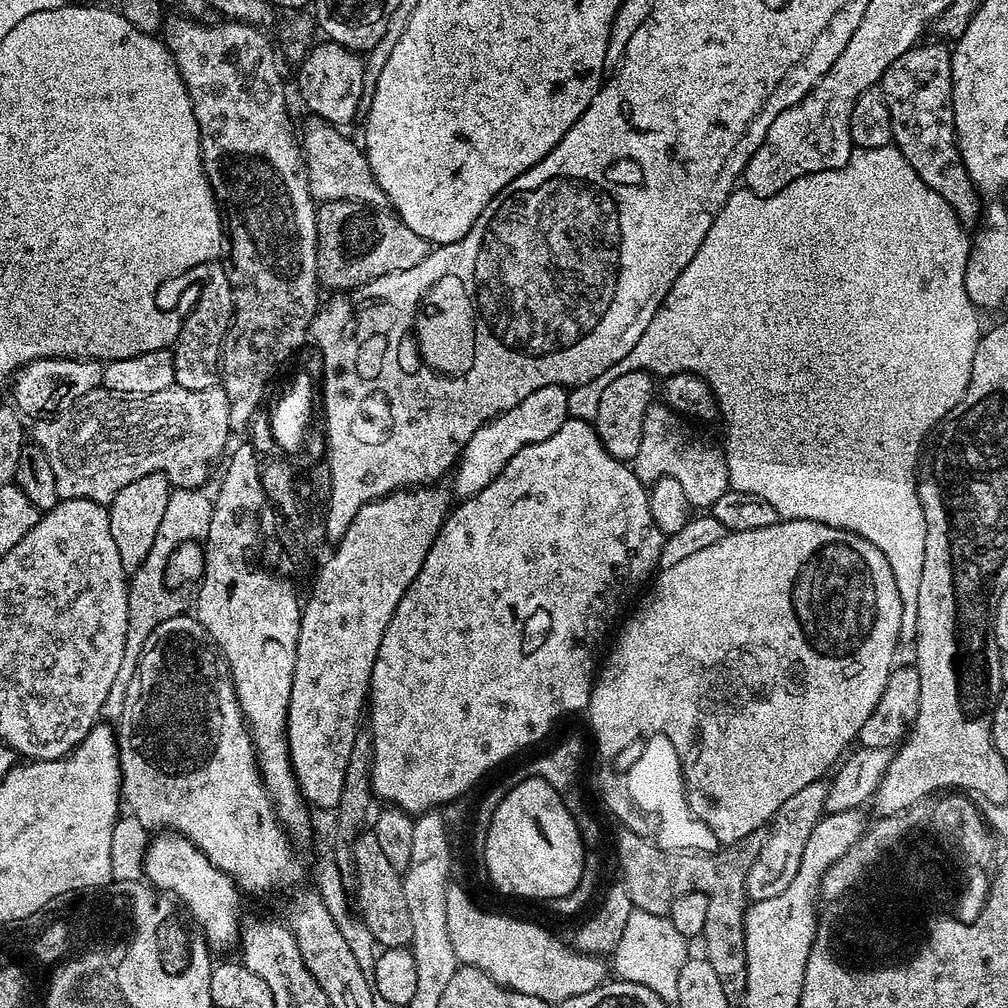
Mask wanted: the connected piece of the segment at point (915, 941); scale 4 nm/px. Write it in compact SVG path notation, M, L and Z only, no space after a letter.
M946 794L946 796L940 799L935 808L932 808L928 812L928 821L924 824L924 829L918 829L915 834L912 832L900 832L896 830L896 826L892 819L884 818L876 821L870 825L861 833L859 839L856 840L854 846L848 848L846 855L838 859L824 872L824 876L818 884L818 898L820 901L820 907L817 915L816 931L813 932L812 947L808 950L808 956L816 956L816 952L812 948L824 948L824 952L828 952L828 957L832 959L832 964L836 964L836 968L840 968L840 972L848 972L848 976L876 976L876 972L893 972L893 970L899 970L899 968L908 968L908 964L916 964L916 960L920 960L920 952L924 952L924 948L928 948L928 940L932 940L932 931L936 929L936 924L964 924L964 928L972 928L974 918L978 918L982 914L982 910L986 906L986 902L990 898L990 890L992 889L993 877L990 873L994 868L994 860L992 864L992 842L994 843L993 833L990 831L988 825L985 823L984 815L979 807L971 804L971 800L964 794Z

